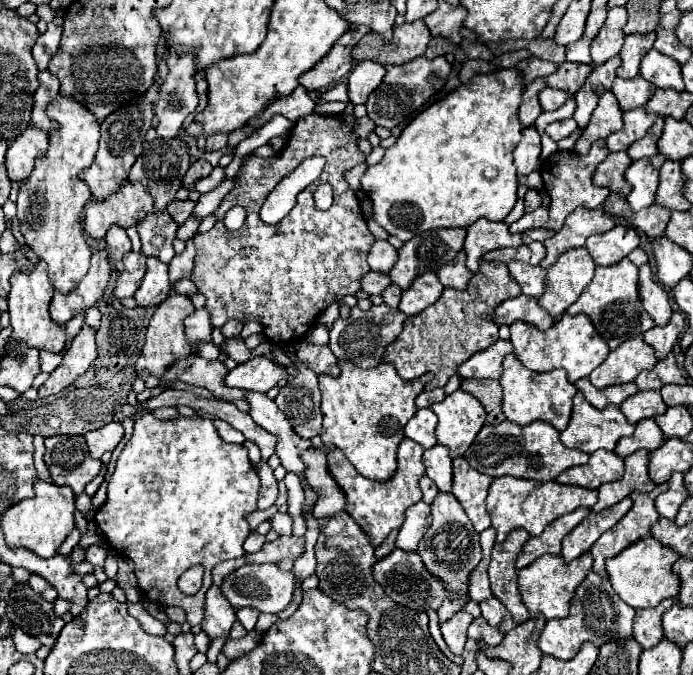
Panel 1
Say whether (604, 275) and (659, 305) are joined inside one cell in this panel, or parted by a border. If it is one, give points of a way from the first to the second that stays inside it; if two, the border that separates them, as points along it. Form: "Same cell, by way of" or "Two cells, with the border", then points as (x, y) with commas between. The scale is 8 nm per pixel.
Two cells, with the border (638, 267), (638, 289), (641, 302), (643, 303), (643, 308), (645, 308), (647, 314), (649, 314), (656, 325)

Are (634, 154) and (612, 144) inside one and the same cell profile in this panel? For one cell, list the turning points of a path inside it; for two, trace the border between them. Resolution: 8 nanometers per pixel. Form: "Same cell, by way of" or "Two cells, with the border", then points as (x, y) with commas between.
Two cells, with the border (627, 151), (631, 144), (643, 138), (658, 117)

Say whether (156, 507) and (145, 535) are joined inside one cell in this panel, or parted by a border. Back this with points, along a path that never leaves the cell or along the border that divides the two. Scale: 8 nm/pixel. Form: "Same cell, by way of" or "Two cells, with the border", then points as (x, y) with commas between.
Same cell, by way of (148, 521)

